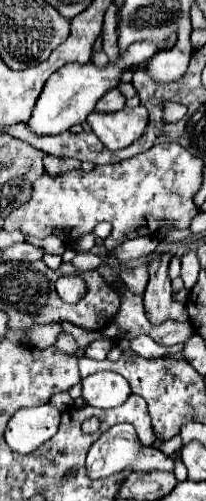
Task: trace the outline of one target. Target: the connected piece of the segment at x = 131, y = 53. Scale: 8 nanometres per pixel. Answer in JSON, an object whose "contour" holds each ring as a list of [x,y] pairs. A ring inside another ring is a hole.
{"contour":[[[137,41],[127,49],[125,55],[121,55],[121,59],[115,65],[107,65],[107,69],[99,69],[93,63],[87,63],[87,65],[69,63],[67,67],[61,67],[59,71],[55,71],[47,79],[47,83],[45,83],[45,87],[43,87],[43,91],[41,91],[35,107],[33,107],[31,119],[27,121],[29,131],[37,137],[45,137],[45,135],[55,135],[59,131],[67,131],[75,123],[83,123],[85,117],[95,109],[95,103],[107,93],[107,89],[117,85],[121,71],[133,69],[133,65],[141,65],[157,49],[161,49],[161,47],[155,45],[155,43]]]}

